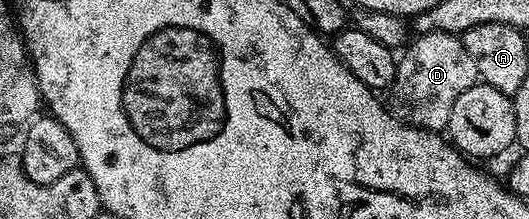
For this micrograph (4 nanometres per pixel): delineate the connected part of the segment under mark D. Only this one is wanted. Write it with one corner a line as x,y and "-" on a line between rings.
447,32
416,35
404,47
404,52
405,55
396,59
397,71
391,87
392,113
410,126
434,132
444,131
451,120
455,100
459,100
467,88
478,85
475,60
471,60
467,48
463,48
460,37

